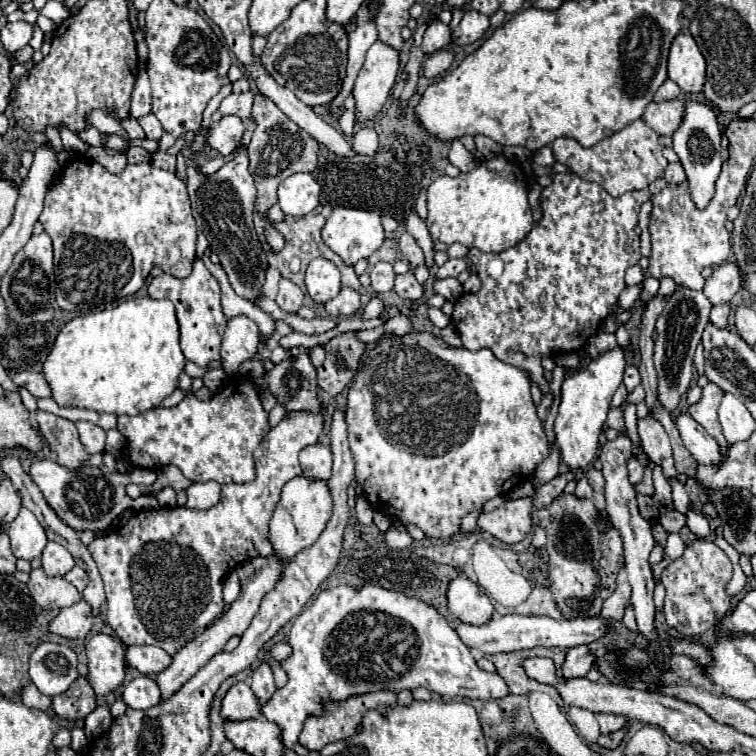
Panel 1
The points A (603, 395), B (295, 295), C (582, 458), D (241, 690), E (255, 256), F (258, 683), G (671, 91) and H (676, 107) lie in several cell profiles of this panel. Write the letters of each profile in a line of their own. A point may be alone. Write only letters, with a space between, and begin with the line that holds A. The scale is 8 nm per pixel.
A C
B
D
E
F
G
H

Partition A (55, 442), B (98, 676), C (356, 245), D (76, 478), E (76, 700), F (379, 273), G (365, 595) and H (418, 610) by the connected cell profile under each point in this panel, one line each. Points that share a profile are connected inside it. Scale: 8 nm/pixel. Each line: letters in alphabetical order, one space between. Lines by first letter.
A
B
C
D
E
F
G H

